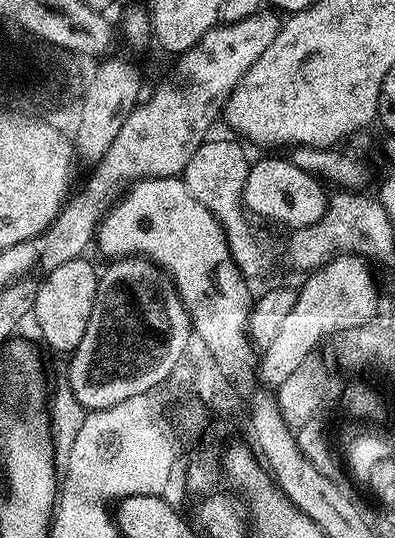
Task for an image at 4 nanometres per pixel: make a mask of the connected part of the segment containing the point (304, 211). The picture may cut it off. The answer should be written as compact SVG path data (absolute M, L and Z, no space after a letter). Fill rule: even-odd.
M287 157L264 158L261 162L256 160L251 163L249 175L246 176L244 205L249 215L269 218L280 226L289 226L288 230L293 232L322 220L329 199L323 188L321 179L302 172L302 168L294 168Z

